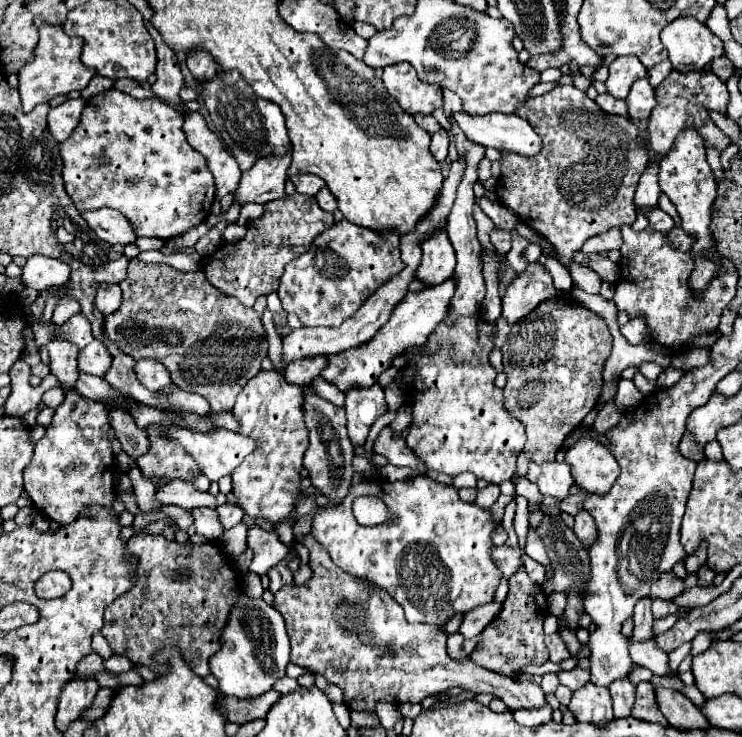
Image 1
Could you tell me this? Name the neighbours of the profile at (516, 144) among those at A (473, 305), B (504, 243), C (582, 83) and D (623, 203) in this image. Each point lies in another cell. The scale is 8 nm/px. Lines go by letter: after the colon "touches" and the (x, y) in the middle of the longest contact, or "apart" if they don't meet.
A: touches (464, 133)
B: apart
C: apart
D: touches (534, 132)

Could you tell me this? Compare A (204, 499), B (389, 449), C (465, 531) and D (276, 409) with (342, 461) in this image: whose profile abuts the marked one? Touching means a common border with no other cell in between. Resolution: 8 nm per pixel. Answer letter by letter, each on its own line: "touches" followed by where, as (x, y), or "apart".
A: apart
B: apart
C: touches (343, 498)
D: touches (305, 425)

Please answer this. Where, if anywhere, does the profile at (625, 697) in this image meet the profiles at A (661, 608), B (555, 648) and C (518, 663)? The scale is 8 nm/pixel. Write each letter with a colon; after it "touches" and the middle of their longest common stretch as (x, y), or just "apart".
A: apart
B: apart
C: apart

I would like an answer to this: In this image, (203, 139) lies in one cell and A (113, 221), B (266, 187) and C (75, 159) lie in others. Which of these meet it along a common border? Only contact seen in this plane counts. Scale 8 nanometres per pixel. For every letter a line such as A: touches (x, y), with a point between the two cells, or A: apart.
A: apart
B: touches (238, 182)
C: touches (201, 154)

